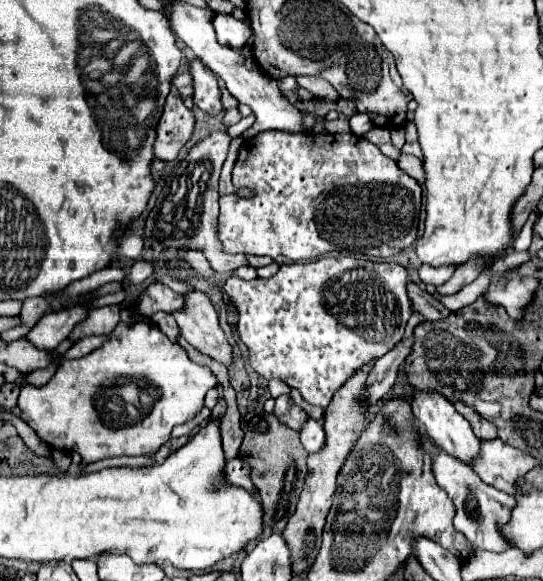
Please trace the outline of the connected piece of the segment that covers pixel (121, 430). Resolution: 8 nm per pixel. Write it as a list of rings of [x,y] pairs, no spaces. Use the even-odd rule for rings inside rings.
[[[149,320],[137,322],[131,328],[119,324],[111,336],[109,342],[91,354],[77,360],[65,360],[45,386],[25,384],[17,402],[21,408],[19,418],[27,422],[41,440],[55,450],[81,454],[85,464],[113,456],[141,456],[157,450],[169,440],[173,426],[191,420],[203,408],[207,390],[217,386],[217,380],[207,366],[191,362],[187,352],[177,342],[171,342]],[[123,378],[147,380],[159,394],[151,410],[135,424],[121,424],[121,420],[109,418],[113,410],[105,410],[103,414],[105,404],[95,400],[99,388]]]

